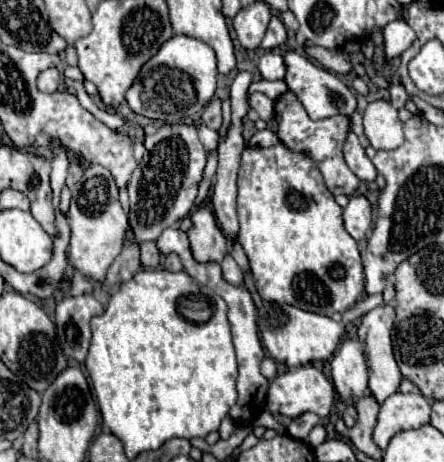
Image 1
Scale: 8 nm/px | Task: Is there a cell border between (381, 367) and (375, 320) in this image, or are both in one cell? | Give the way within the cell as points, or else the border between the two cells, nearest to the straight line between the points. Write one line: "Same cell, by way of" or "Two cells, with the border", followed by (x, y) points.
Same cell, by way of (378, 344)

